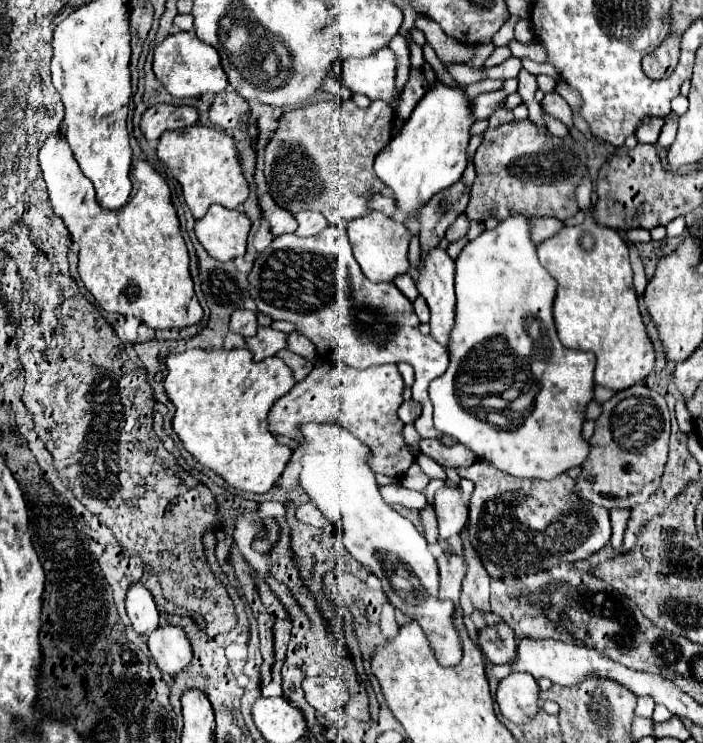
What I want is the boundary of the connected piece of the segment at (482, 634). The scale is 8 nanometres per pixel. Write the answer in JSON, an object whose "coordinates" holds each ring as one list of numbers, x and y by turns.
{"coordinates":[[505,621,479,629,479,649,483,651,485,659,491,663,505,665,509,657,513,657,513,649,517,649,517,637]]}

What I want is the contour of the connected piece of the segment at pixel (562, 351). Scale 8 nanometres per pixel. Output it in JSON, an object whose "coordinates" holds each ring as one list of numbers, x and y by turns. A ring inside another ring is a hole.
{"coordinates":[[515,213,503,221,499,221,499,225,491,231,483,231,475,241,467,243,461,251,461,255,457,257,455,261,457,265,457,271,455,271,455,295,457,295,457,321,455,321,455,327,453,327,453,345,449,347,449,367,447,371,437,377,431,385,429,385,429,397,431,397,431,403,433,403,433,427,435,431,439,431,441,435,449,435,453,437,455,441,459,441,461,445,469,447,479,459,487,459,491,461,493,465,497,465,501,471,505,473,513,473,515,477,537,477,537,479,549,479,549,477,555,477,557,473,563,473,567,471,569,467,579,467,581,461,585,461,587,457,587,441,583,441,579,435,581,435,581,425,585,421,585,407,587,403,591,401,593,397,593,369,595,369,595,357,593,353,589,351,581,351,581,349,567,349,559,337,557,337,557,331,555,331,555,325,553,325,553,297,555,297,555,289,557,289,557,283,553,281,553,277,543,269,543,265,539,265,539,259,537,259,537,245,533,243,531,239,531,217,527,215,521,215,521,213],[527,321,535,321,535,325,531,327,531,331,537,329,539,335,531,335,527,331],[499,337,505,337,509,347,513,349,513,353,517,357,503,357,503,341,495,341],[529,391,535,391,533,395,533,401,531,405,519,405,519,397,529,393]]}

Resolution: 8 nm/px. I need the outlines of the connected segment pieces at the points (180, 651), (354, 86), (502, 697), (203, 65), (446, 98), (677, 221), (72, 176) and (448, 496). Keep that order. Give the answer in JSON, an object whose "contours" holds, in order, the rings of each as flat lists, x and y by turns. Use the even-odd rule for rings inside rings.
{"contours":[[[159,627,149,635,149,651,157,663,157,669,163,675,171,675,173,679,183,673,183,669,191,663,193,653,189,639,181,631,181,627]],[[381,47,369,57,347,57,343,61,345,69,341,73,347,89,351,93,367,95,373,99,391,101,395,93,395,55,389,47]],[[509,673,499,681,495,701,509,721,525,725,539,711,539,685,529,673]],[[179,31,167,35,157,47,153,55,153,71,159,83,167,89,169,95,183,97,199,97,203,93,221,93,227,87,227,75,219,63,219,53,197,39,193,31]],[[437,83,417,103,411,117,391,143,375,157,375,173,393,191,397,209,407,217,417,217,429,199,457,183,467,167,465,149,469,143,469,127,473,125,471,101,461,89]],[[677,217,666,225,666,235,668,237,678,237,686,229,686,223,683,217]],[[61,135,49,137,45,145,39,151,39,165,49,189,49,199,55,209,55,213,65,221,65,227,69,229,73,239,79,241,79,275,85,283,87,291,97,299,101,309,107,313,121,313,121,315,133,315,147,327,155,331,163,329,183,329,199,323,203,319,203,309,195,297,193,281,189,275,189,255,185,241,181,237,179,219,171,205,171,193,167,183,155,173,151,165,145,161,133,161,131,165,131,181,133,181,133,193,125,207,117,211,105,211,99,209,95,201,95,189,91,181,81,173,69,145]],[[443,487,435,493,435,513,439,521,439,537,441,541,449,541,451,535,461,533,467,523,467,505,461,497,459,489]]]}

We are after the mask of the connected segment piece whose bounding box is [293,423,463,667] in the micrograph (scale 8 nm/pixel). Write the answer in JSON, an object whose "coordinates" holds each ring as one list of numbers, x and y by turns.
{"coordinates":[[305,423,299,427,301,441,293,461,301,465,301,485,317,509,339,523,343,529,345,549,383,583,387,599,407,617,419,621,425,629,437,661,445,667,461,661,461,643,453,627,451,601,437,599,439,575,425,537,415,525,387,505,379,493,375,471,371,469,371,451,349,431,331,423]]}

